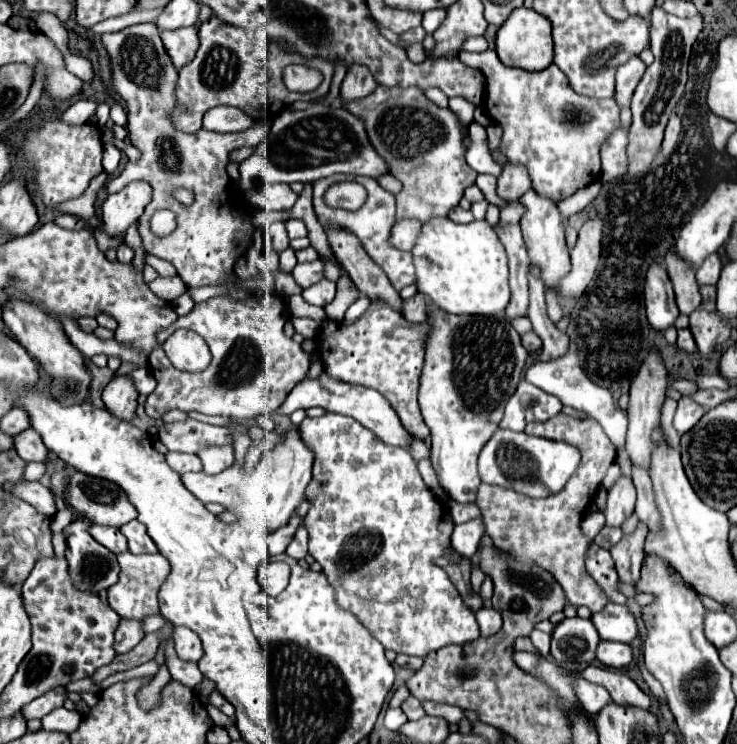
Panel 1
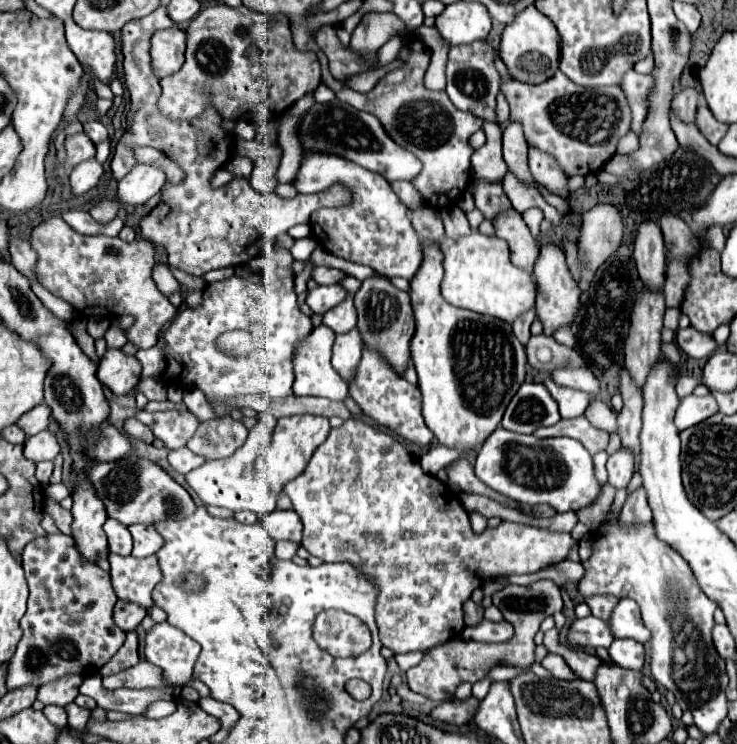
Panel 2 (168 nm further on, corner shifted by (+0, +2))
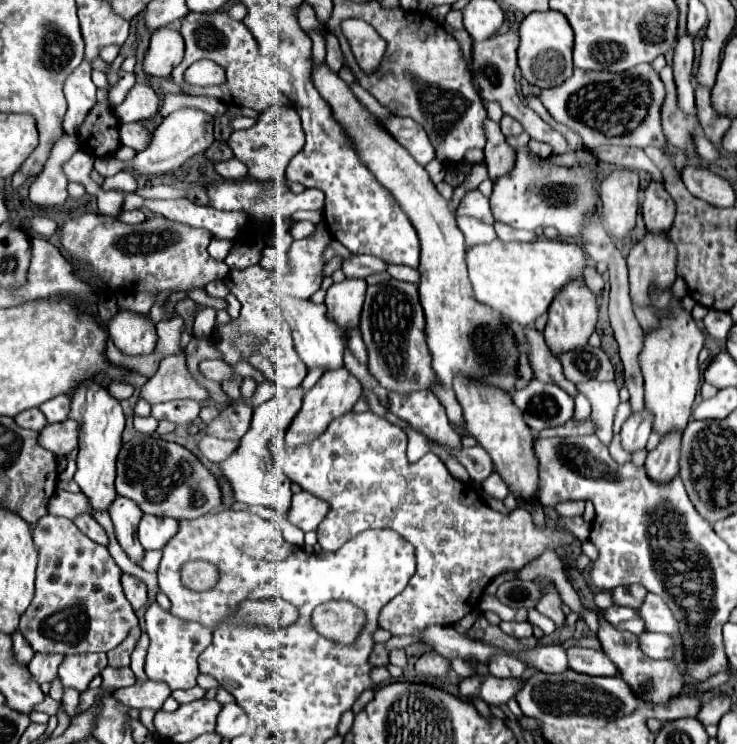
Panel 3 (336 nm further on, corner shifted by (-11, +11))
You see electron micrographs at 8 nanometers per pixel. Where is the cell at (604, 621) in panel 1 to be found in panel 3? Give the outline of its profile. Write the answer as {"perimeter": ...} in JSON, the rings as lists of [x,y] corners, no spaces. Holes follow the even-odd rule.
{"perimeter":[[[648,592],[642,606],[638,608],[638,614],[644,620],[644,626],[648,632],[676,634],[676,620],[672,612],[666,608],[664,600],[660,600],[660,596]]]}

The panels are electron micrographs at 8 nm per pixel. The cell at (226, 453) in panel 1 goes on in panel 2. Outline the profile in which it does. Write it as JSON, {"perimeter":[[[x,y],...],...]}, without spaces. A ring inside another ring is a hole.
{"perimeter":[[[229,415],[203,421],[197,427],[195,437],[189,439],[187,447],[203,455],[205,459],[221,459],[233,455],[247,439],[247,427],[241,421],[231,419]]]}

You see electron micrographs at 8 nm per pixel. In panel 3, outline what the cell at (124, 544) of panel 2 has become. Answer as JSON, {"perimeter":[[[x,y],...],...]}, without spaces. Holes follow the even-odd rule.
{"perimeter":[[[118,496],[112,504],[112,508],[108,508],[108,514],[114,522],[116,540],[120,542],[124,552],[130,556],[132,562],[140,560],[140,556],[144,554],[144,548],[142,548],[142,544],[138,542],[138,536],[136,536],[138,522],[142,518],[138,504],[124,498],[124,496]]]}

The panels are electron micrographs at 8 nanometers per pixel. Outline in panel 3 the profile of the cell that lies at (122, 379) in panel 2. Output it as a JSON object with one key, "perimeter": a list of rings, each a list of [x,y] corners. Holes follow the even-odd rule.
{"perimeter":[[[118,312],[108,324],[108,334],[114,346],[126,356],[148,356],[158,342],[156,328],[148,316],[132,312]]]}

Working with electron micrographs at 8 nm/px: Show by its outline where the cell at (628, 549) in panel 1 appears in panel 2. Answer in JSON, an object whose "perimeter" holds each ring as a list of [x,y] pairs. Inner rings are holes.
{"perimeter":[[[643,487],[635,489],[627,497],[627,501],[623,505],[623,511],[621,511],[621,519],[625,523],[647,523],[647,521],[651,521],[651,509],[649,509]]]}

